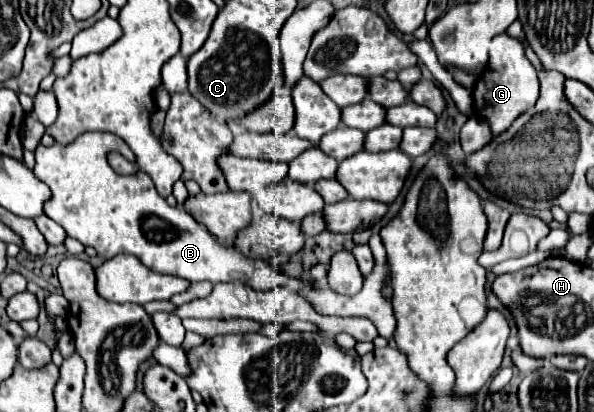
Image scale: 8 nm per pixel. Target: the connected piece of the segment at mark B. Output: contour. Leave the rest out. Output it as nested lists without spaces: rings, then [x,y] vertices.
[[[83,133],[83,137],[77,137],[71,145],[39,145],[35,149],[35,177],[45,181],[53,193],[51,201],[45,205],[45,215],[57,221],[69,237],[75,237],[85,247],[91,245],[97,249],[97,255],[103,259],[111,259],[119,253],[131,253],[141,259],[143,265],[157,273],[177,275],[191,283],[195,281],[211,281],[211,283],[223,283],[223,281],[247,281],[253,289],[271,289],[271,285],[279,285],[279,281],[287,281],[287,277],[277,277],[273,271],[273,265],[269,265],[263,259],[249,259],[243,253],[235,249],[221,247],[187,211],[169,207],[163,197],[159,197],[151,177],[145,173],[137,175],[117,175],[109,161],[109,153],[121,153],[123,157],[133,157],[127,143],[111,133]]]

